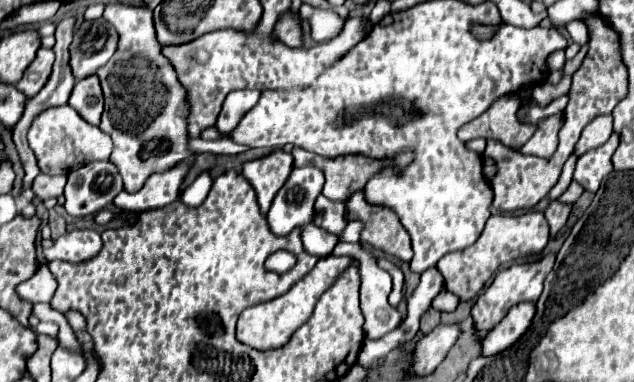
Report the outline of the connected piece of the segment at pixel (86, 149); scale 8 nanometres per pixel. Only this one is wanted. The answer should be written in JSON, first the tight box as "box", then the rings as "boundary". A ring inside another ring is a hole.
{"box":[28,104,112,174],"boundary":[[[68,104],[52,106],[40,112],[28,130],[28,144],[36,154],[38,166],[44,174],[68,174],[72,168],[80,168],[94,160],[108,160],[112,154],[112,140],[98,126],[88,124]]]}

